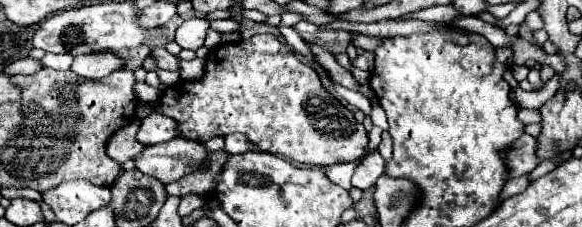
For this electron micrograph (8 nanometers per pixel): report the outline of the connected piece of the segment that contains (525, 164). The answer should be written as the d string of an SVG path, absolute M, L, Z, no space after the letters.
M521 135L519 141L515 141L507 151L507 167L511 167L509 177L521 177L525 173L531 173L537 165L537 139L531 135Z

